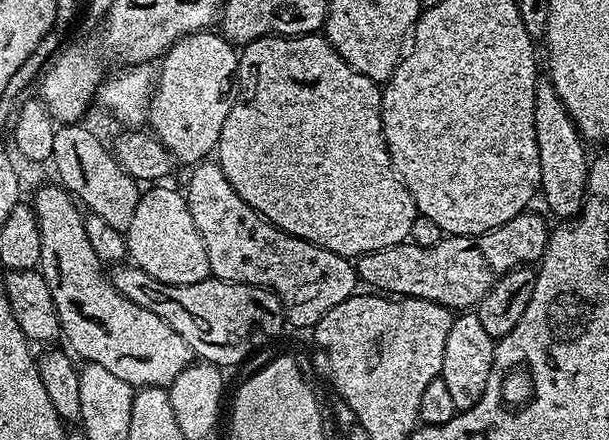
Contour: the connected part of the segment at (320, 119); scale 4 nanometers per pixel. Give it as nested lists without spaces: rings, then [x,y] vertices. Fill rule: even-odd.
[[[308,34],[305,36],[266,36],[242,45],[239,52],[239,75],[237,95],[234,97],[229,118],[221,126],[221,138],[217,149],[217,163],[229,178],[233,190],[253,206],[271,224],[293,234],[302,240],[313,242],[338,256],[358,258],[373,250],[385,250],[389,246],[404,243],[410,237],[411,227],[417,215],[415,203],[409,190],[395,173],[391,156],[387,153],[387,143],[383,137],[383,93],[380,85],[373,83],[365,74],[353,70],[337,50],[327,41],[326,35]]]

